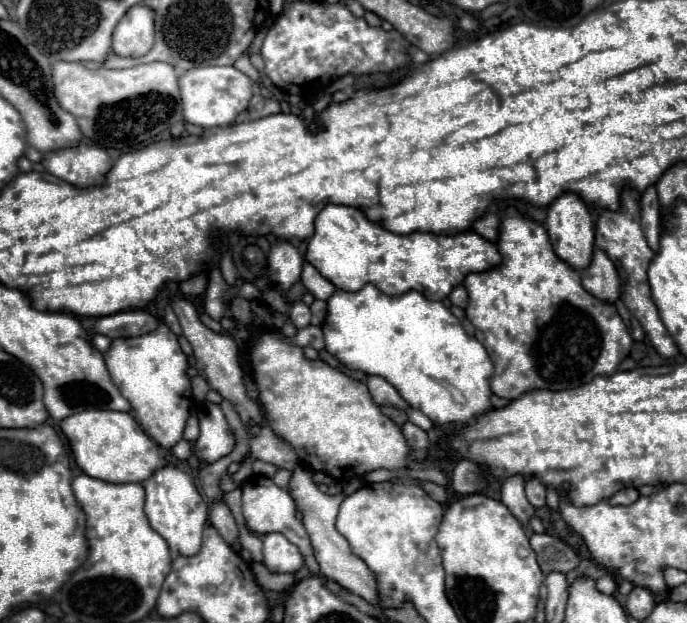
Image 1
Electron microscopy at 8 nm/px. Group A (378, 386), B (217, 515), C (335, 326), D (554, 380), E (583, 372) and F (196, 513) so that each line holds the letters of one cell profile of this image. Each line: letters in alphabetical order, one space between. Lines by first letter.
A
B
C
D E
F

